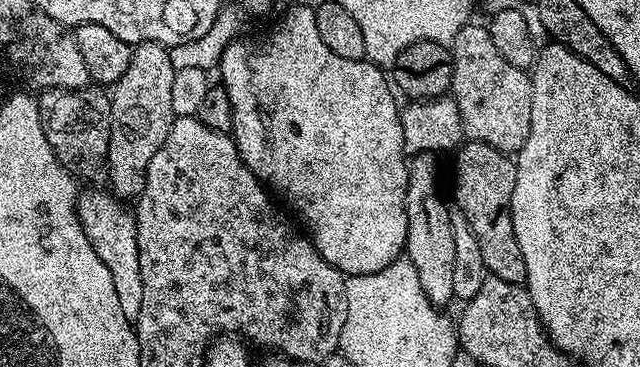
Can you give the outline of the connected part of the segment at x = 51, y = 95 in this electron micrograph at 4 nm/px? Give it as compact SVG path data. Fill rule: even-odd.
M85 87L82 89L49 89L39 94L42 131L46 131L46 143L56 153L62 167L69 170L73 178L101 176L108 160L110 147L110 123L112 122L112 99L103 88Z

